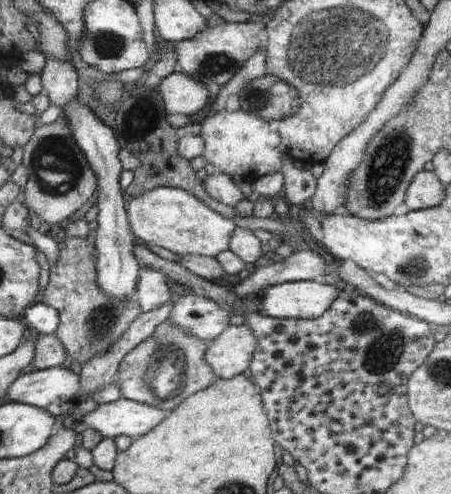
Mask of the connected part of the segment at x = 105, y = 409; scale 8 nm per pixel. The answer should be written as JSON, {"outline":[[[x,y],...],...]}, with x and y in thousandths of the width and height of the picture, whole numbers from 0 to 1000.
{"outline":[[[268,802],[253,814],[220,818],[208,832],[186,840],[186,858],[195,862],[195,868],[213,870],[231,885],[253,887],[255,883],[275,881],[304,889],[315,881],[324,881],[337,866],[348,864],[370,840],[373,834],[355,830],[355,826],[284,810]]]}

